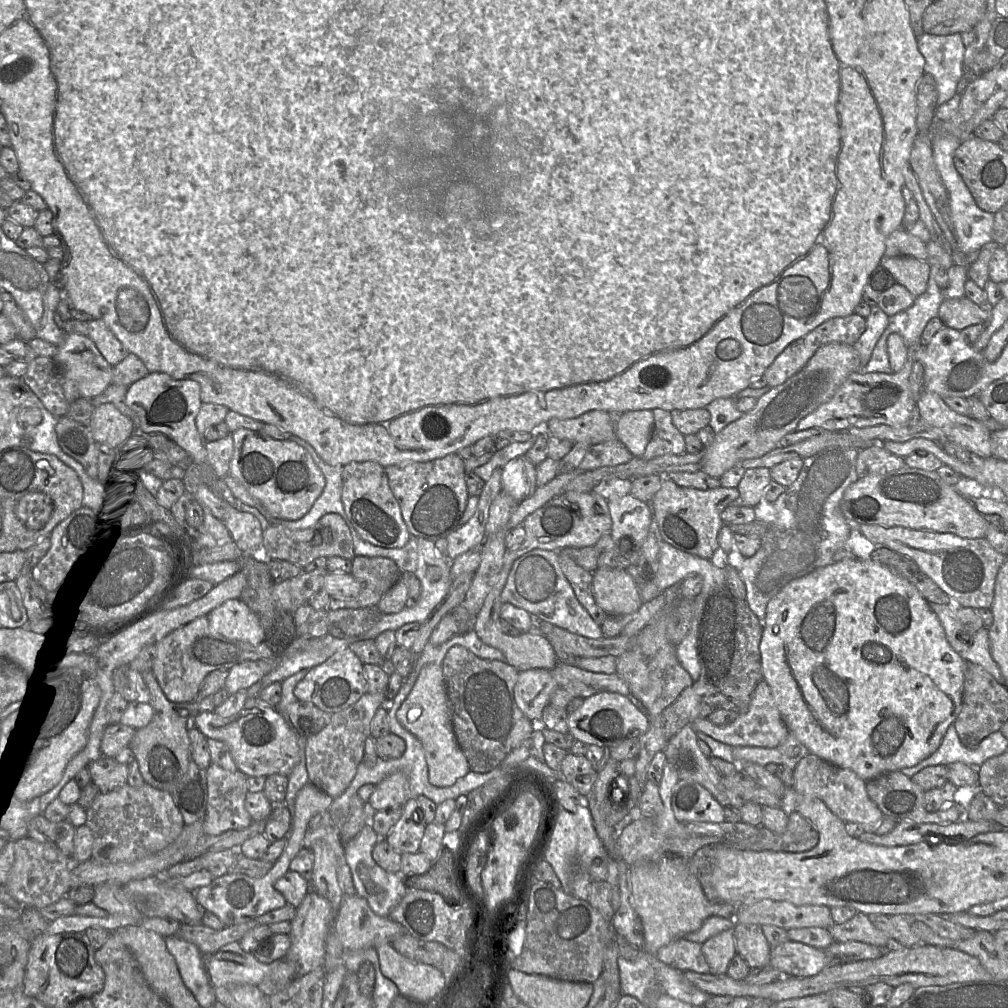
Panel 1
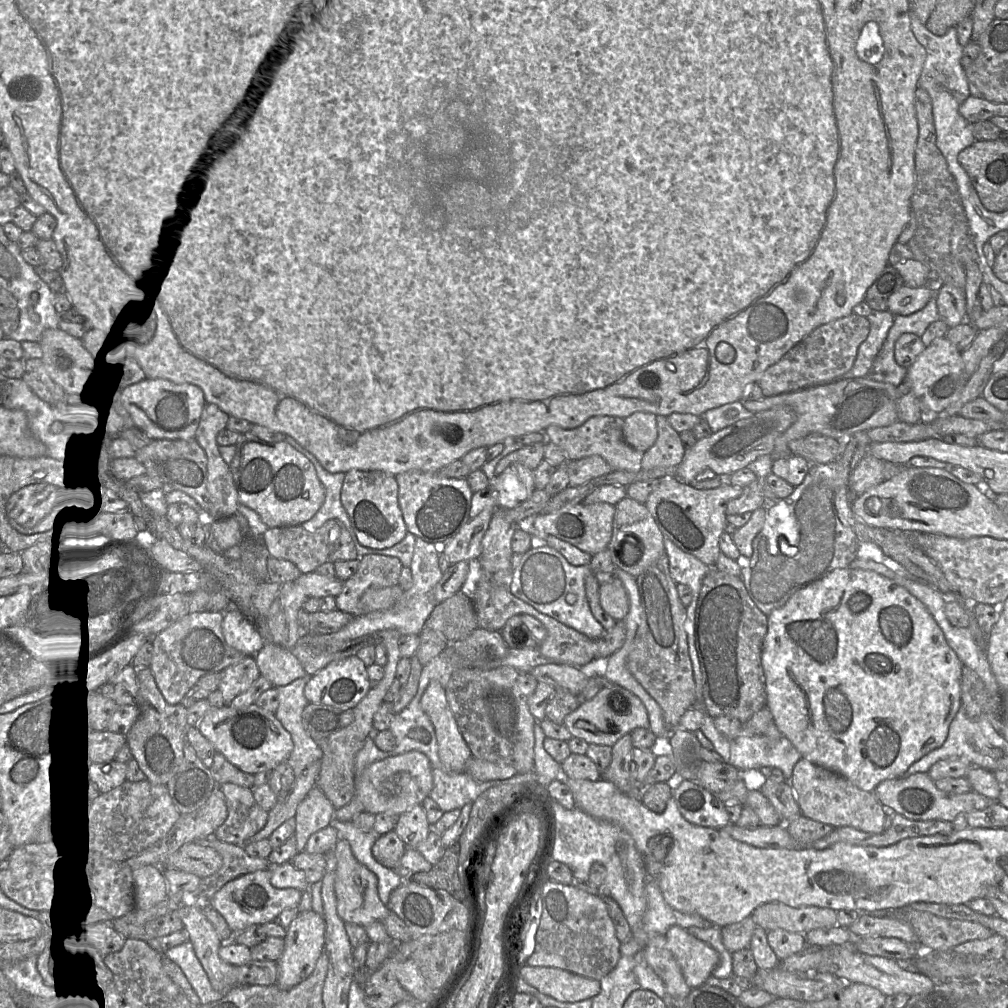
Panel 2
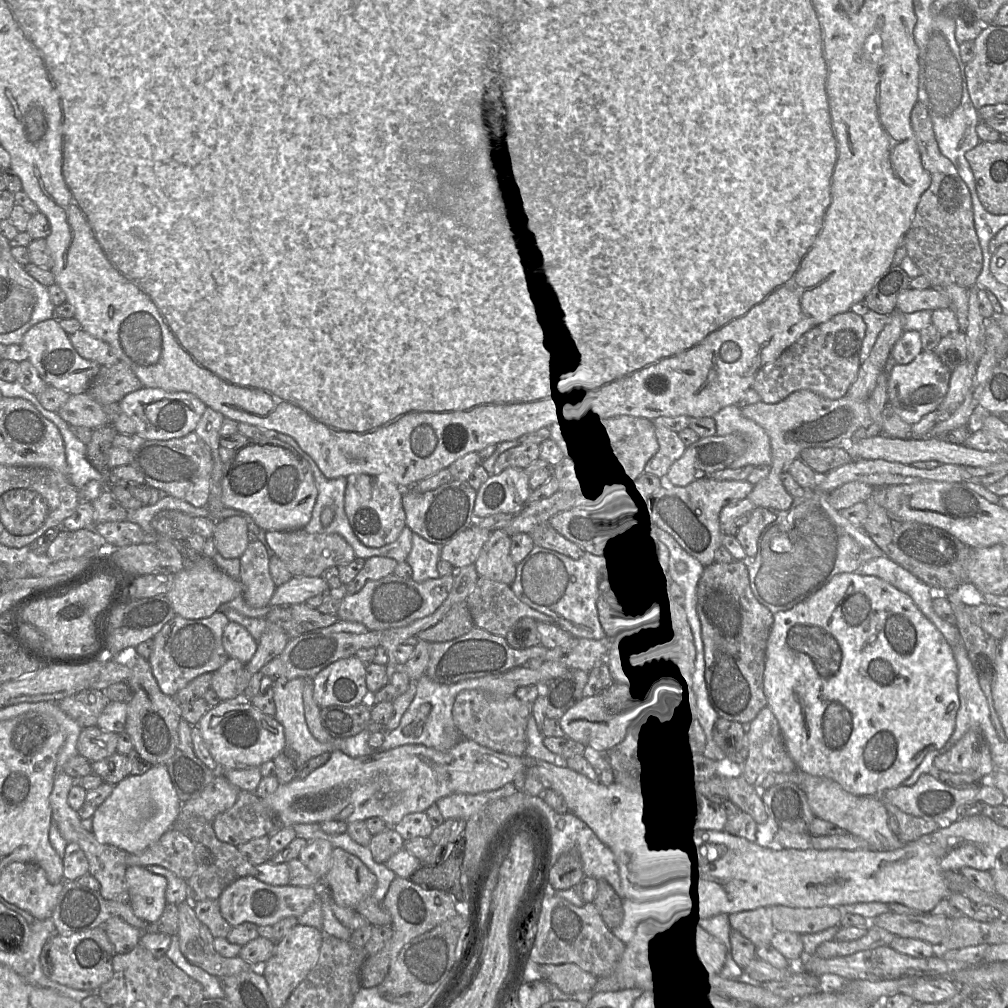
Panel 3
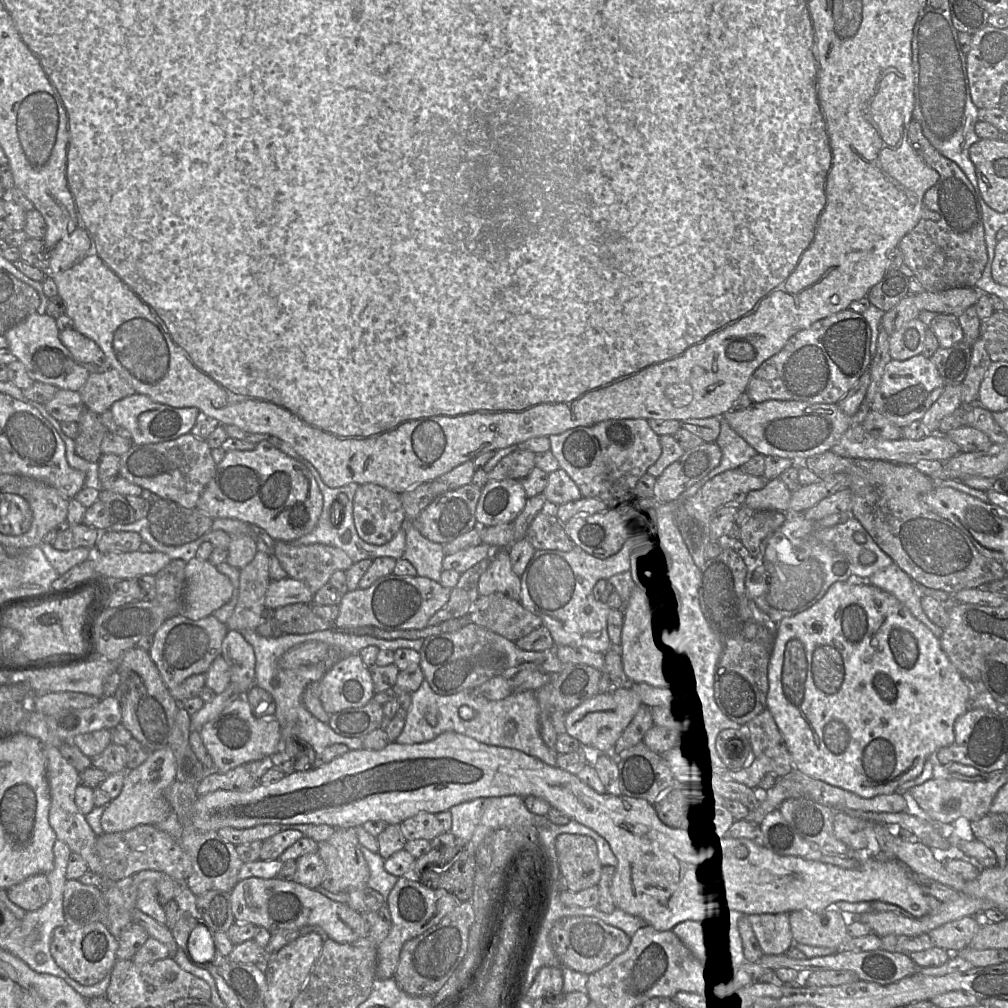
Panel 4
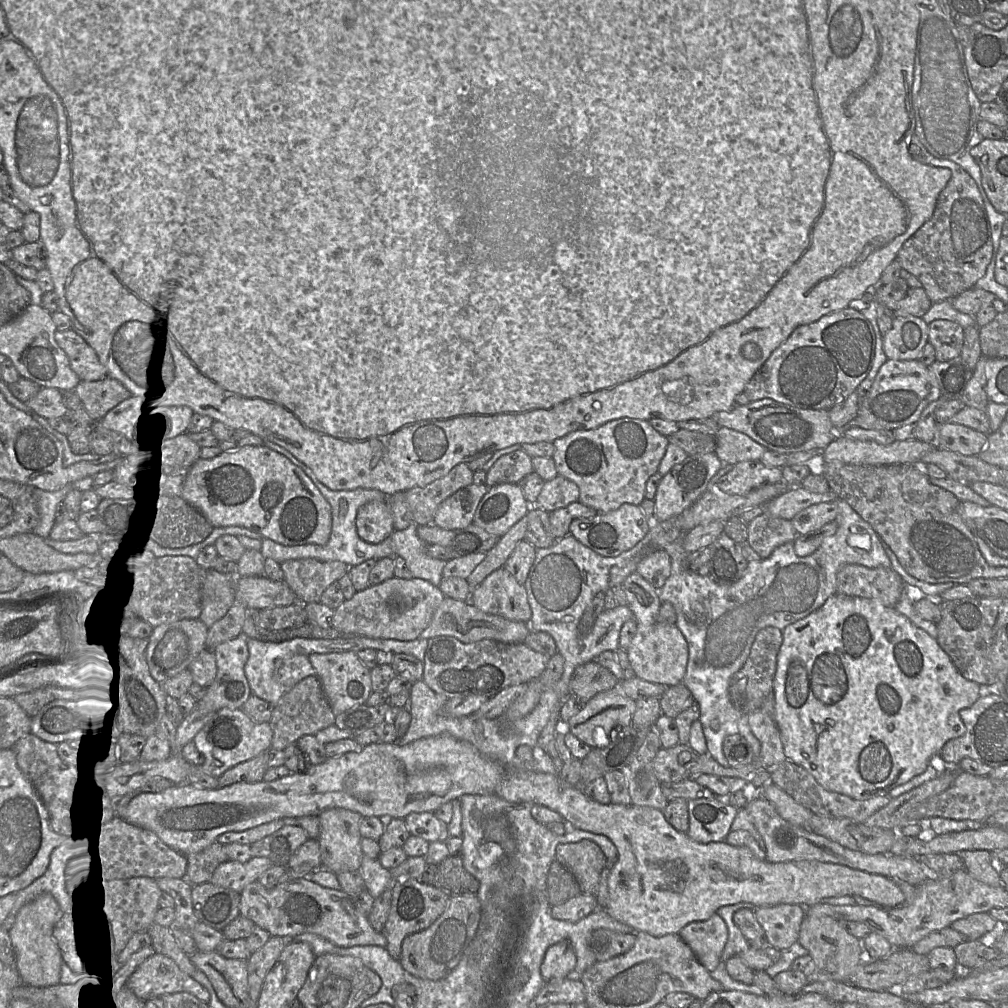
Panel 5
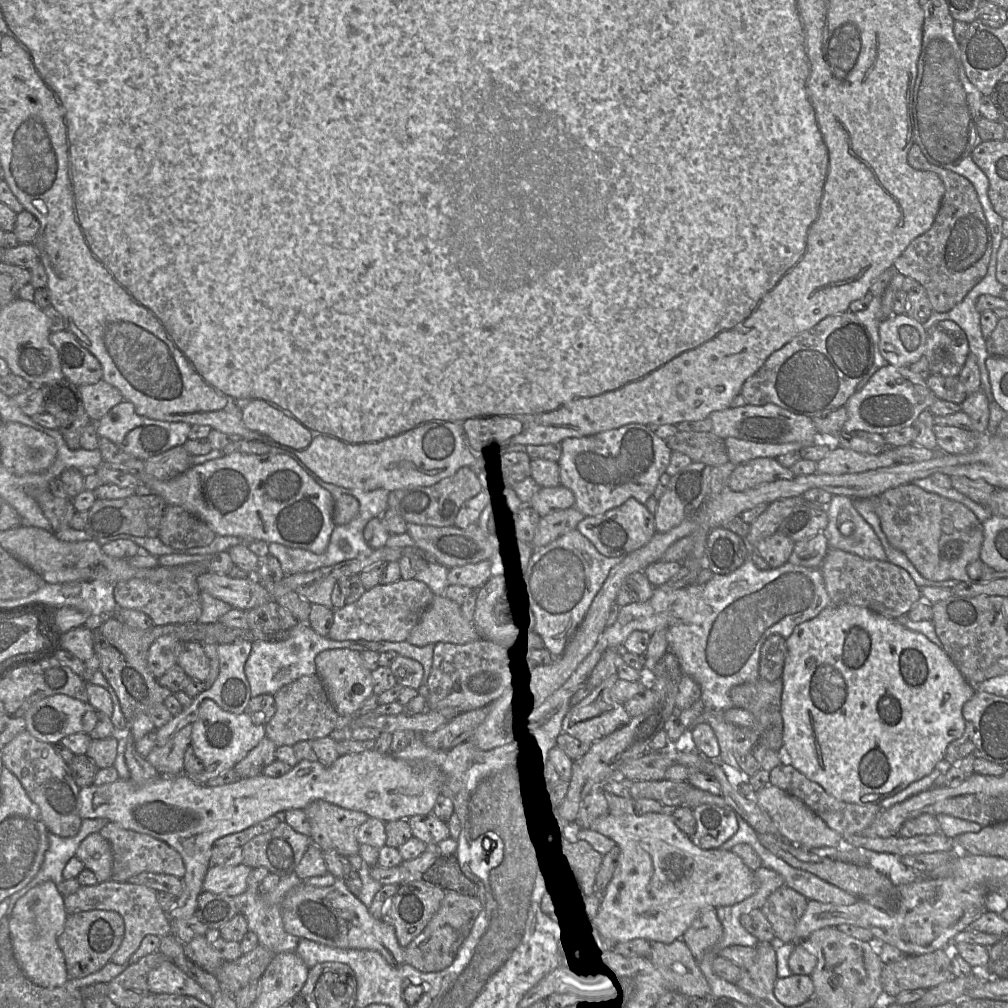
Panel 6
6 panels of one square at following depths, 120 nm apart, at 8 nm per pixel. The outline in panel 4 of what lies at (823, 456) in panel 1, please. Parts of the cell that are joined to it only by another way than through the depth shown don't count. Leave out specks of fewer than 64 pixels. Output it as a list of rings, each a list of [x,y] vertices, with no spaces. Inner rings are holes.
[[[785,513],[785,522],[763,540],[759,554],[747,566],[745,578],[748,598],[777,624],[783,618],[794,616],[813,606],[832,584],[868,580],[871,575],[894,563],[855,517],[830,528],[818,528],[817,522],[807,519],[803,513]],[[856,532],[864,534],[864,543],[854,540]],[[865,551],[876,555],[874,563],[863,565],[860,562],[860,555]]]

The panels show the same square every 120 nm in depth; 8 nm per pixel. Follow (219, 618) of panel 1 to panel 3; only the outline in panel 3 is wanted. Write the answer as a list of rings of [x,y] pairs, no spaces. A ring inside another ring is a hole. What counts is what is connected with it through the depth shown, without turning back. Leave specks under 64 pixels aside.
[[[229,622],[222,636],[223,647],[230,658],[235,658],[247,664],[258,648],[256,641],[249,631],[236,622]]]

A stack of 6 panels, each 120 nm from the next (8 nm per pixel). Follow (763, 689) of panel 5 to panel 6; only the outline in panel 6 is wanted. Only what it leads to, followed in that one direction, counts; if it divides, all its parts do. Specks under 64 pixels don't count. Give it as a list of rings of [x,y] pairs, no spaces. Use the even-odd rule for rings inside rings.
[[[776,634],[769,636],[760,649],[759,679],[774,681],[780,678],[786,655],[785,639]]]

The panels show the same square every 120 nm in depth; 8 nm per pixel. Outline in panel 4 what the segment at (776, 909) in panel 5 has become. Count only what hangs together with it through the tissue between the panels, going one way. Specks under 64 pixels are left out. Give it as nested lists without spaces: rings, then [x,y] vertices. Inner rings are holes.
[[[789,913],[748,914],[748,920],[763,954],[784,954],[794,944]]]

